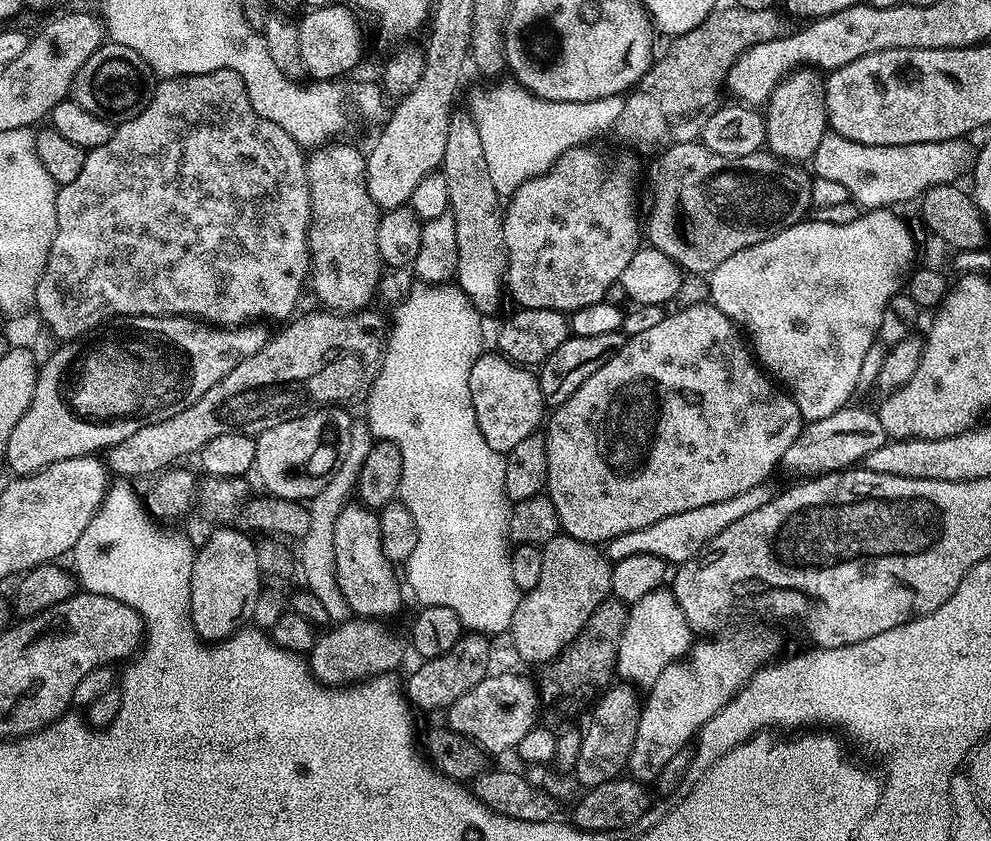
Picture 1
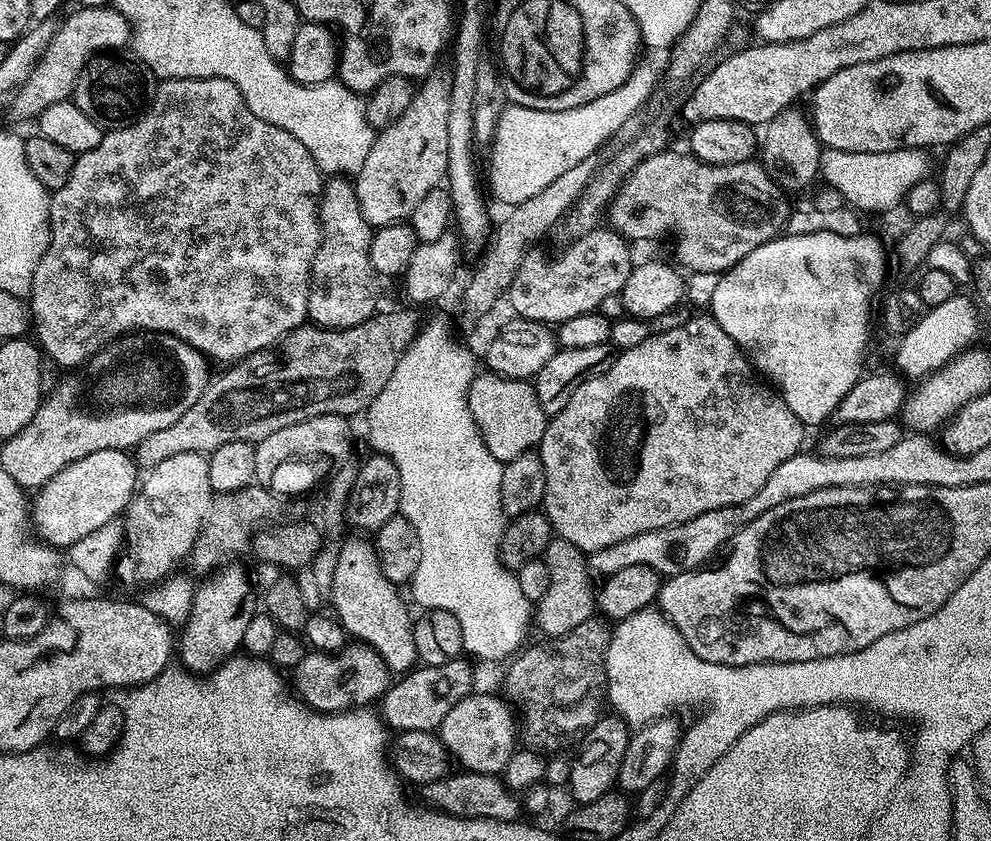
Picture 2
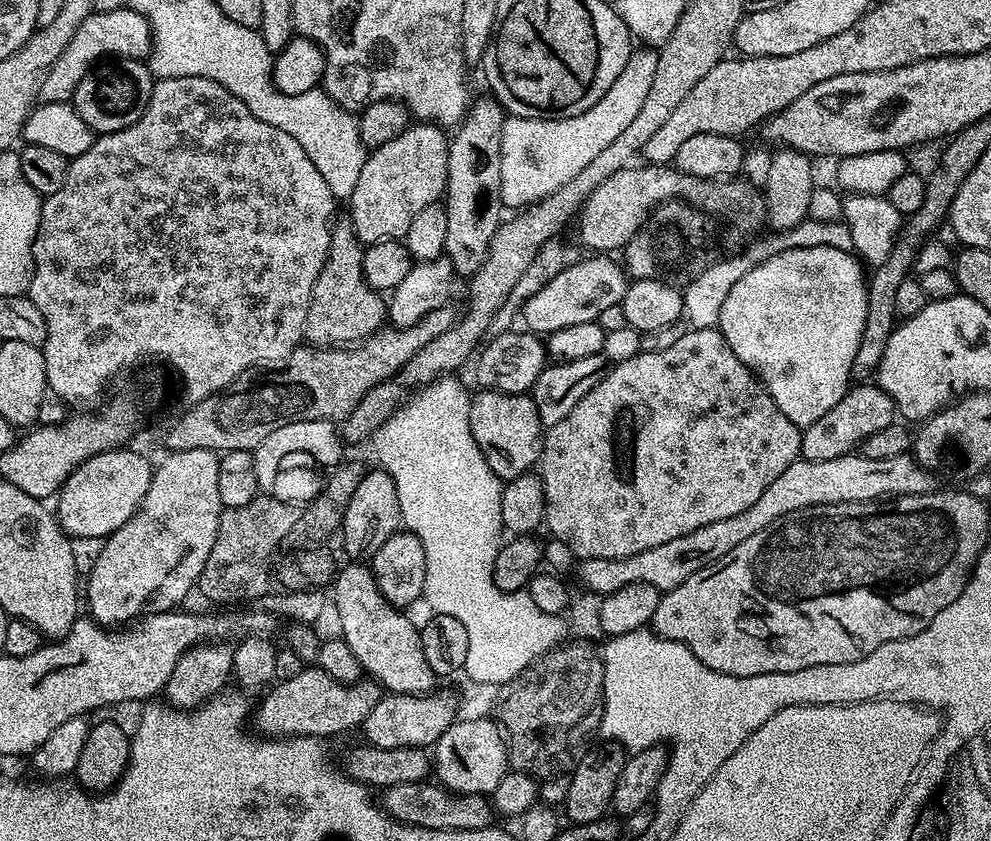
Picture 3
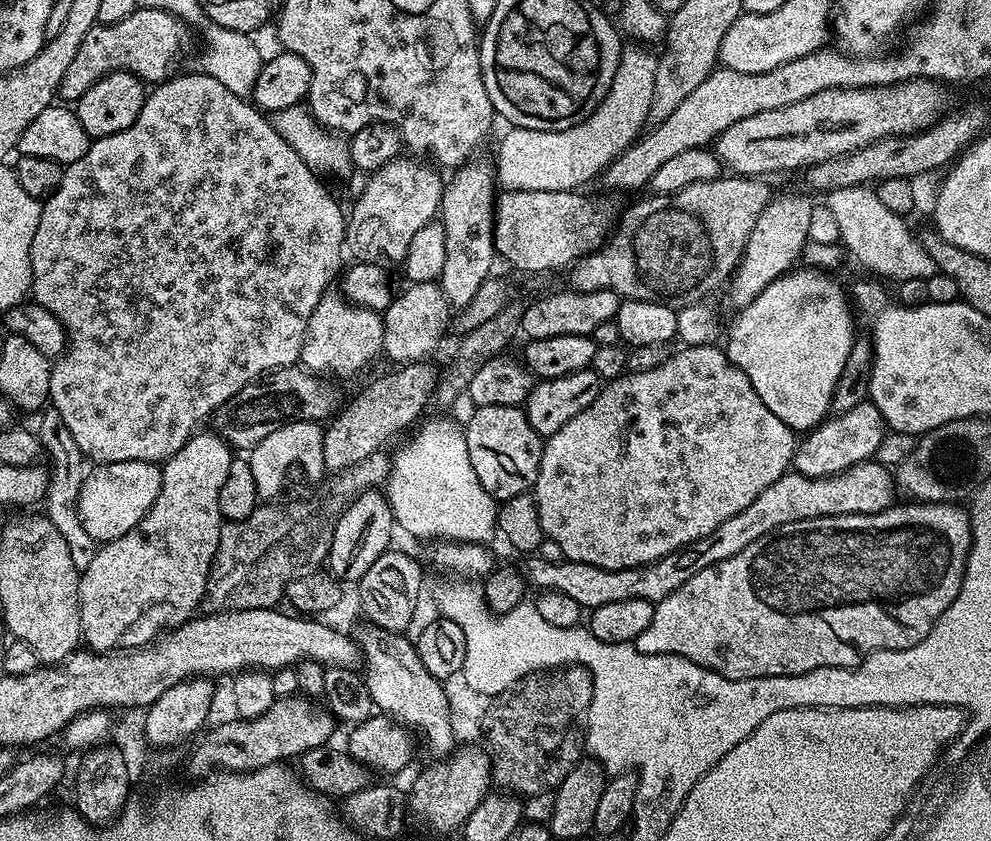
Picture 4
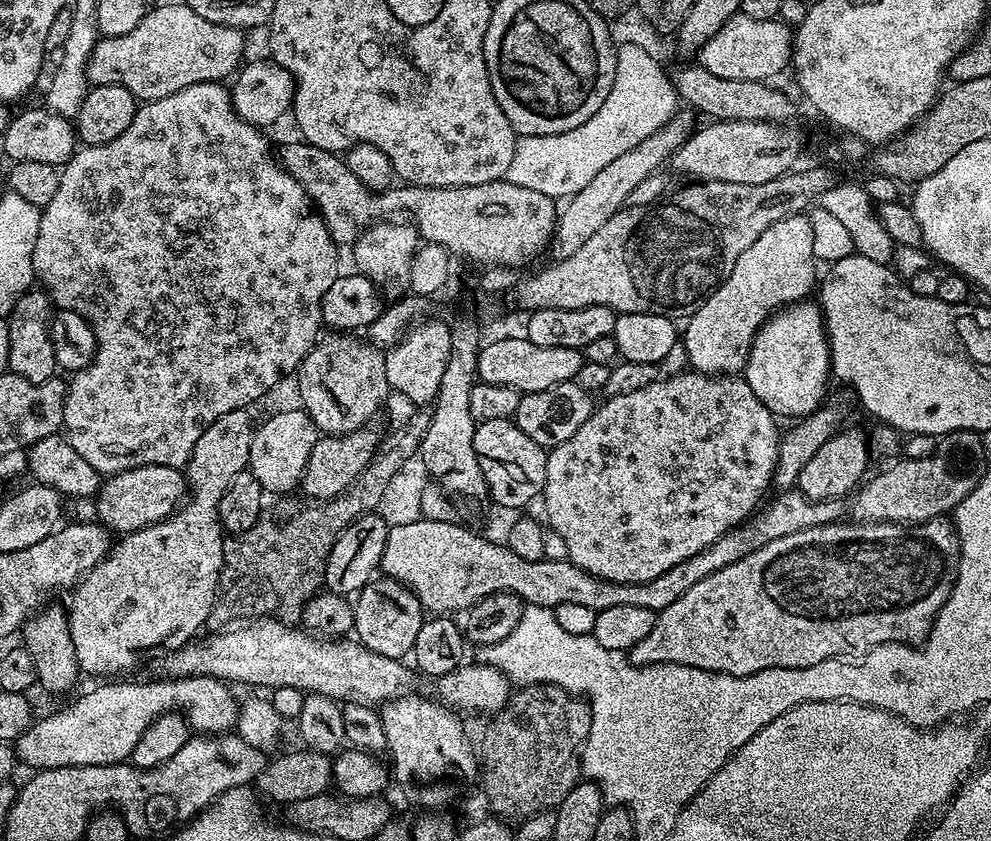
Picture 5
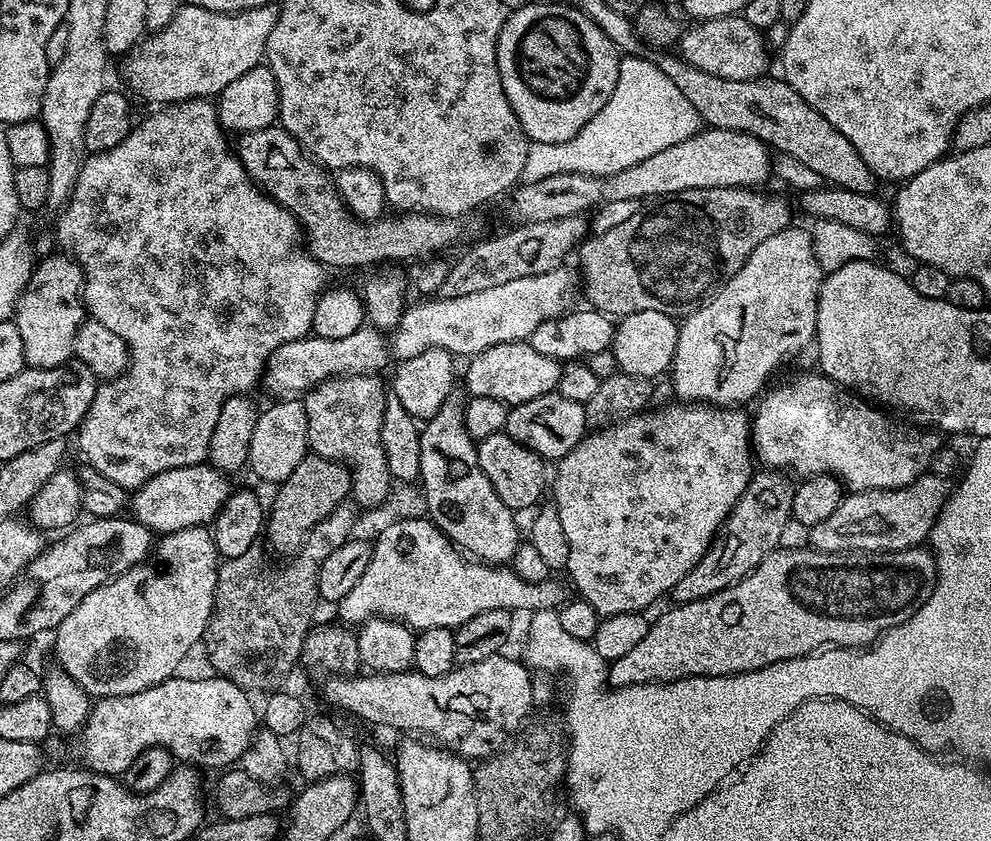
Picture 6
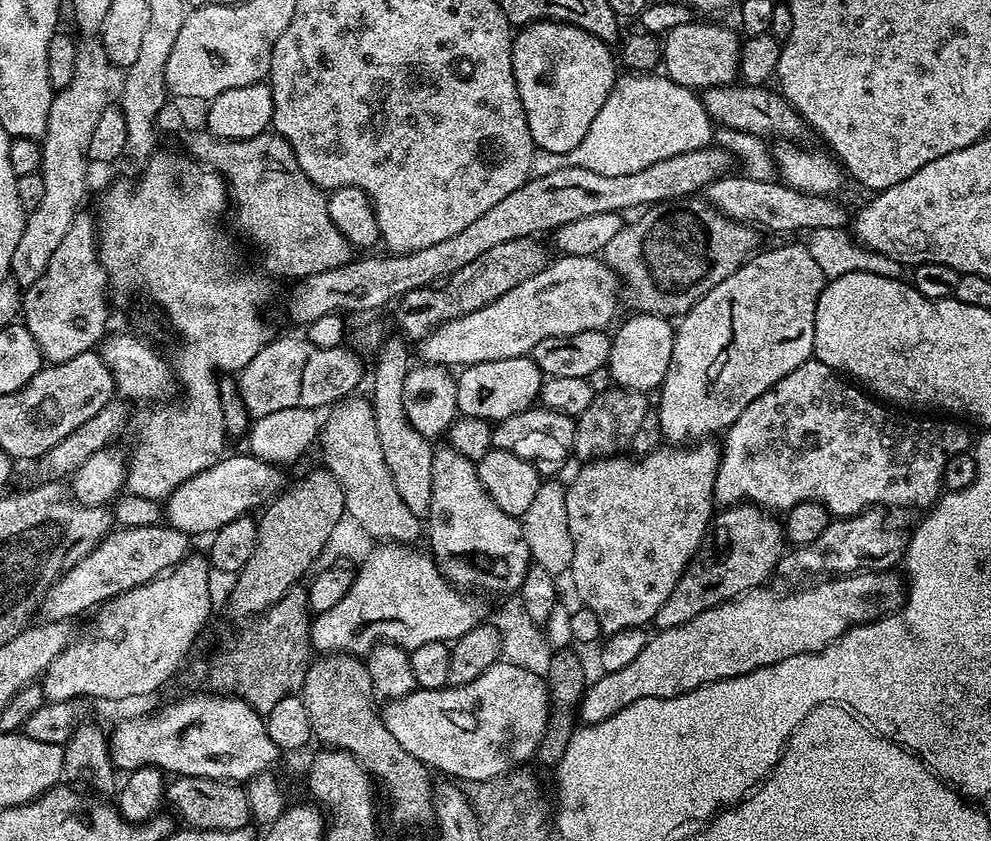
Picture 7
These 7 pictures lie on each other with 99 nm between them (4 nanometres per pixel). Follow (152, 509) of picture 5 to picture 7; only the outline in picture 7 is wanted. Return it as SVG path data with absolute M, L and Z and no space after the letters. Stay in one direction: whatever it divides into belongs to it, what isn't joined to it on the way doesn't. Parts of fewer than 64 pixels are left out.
M251 454L243 455L225 455L214 466L202 470L202 474L182 482L182 486L175 488L162 508L167 527L182 530L192 538L202 535L203 532L215 534L219 528L226 526L226 522L249 515L253 511L251 508L267 492L275 493L281 487L279 467Z

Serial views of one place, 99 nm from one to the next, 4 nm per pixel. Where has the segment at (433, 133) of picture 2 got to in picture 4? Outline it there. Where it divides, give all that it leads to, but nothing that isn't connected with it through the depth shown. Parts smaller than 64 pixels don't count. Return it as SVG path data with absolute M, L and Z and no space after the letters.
M401 154L396 157L395 160L391 160L390 162L386 162L386 166L382 166L377 172L371 173L367 177L368 180L364 184L364 189L360 192L360 197L356 200L356 205L353 206L352 212L350 208L350 215L346 220L346 227L344 230L344 239L346 241L346 252L352 255L351 259L353 261L362 263L362 264L383 264L385 266L393 266L392 264L399 265L406 258L406 250L410 246L410 238L414 238L414 234L418 234L418 230L422 230L422 226L426 226L427 224L433 223L437 219L439 210L440 210L440 199L442 198L442 194L444 193L445 181L440 180L440 176L435 172L437 169L435 167L432 168L423 168L420 164L415 164L412 160L407 160L407 155Z

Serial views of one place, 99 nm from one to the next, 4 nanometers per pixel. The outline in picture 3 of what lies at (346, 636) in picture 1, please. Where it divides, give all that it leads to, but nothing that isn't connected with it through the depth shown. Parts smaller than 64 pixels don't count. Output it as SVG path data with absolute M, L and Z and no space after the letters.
M305 666L302 674L297 674L294 678L286 678L273 683L271 687L263 693L264 701L260 704L260 709L255 709L254 720L261 728L263 735L268 738L287 738L290 736L314 736L317 738L329 738L328 736L340 736L343 732L348 732L351 728L359 729L364 720L378 706L382 695L379 684L371 679L361 679L360 683L351 686L337 684L321 668L315 666Z

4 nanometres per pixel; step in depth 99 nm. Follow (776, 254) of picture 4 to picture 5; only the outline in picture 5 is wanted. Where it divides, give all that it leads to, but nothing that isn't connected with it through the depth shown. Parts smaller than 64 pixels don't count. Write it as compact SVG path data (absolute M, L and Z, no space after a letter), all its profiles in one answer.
M807 215L787 216L762 230L754 246L742 250L734 270L687 317L688 329L683 329L682 341L688 364L695 371L709 374L739 373L748 360L752 337L769 315L768 307L803 301L812 283L817 283L816 263L814 231Z

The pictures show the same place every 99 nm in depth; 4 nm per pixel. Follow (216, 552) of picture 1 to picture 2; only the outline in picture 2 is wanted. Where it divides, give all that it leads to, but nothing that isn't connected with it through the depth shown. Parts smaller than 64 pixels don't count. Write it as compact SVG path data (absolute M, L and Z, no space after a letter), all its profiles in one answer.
M229 562L221 564L215 572L211 573L192 593L192 609L188 615L186 623L183 625L184 633L180 636L180 650L178 646L178 660L189 672L197 674L211 674L214 669L224 665L226 660L231 660L233 656L241 651L246 626L250 626L250 618L258 611L258 596L252 593L252 584L248 581L248 572L240 562Z

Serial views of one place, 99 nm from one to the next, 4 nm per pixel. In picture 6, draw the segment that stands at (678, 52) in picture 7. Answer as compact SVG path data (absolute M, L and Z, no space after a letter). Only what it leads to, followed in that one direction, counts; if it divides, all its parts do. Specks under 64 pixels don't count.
M743 15L701 20L693 23L691 27L678 41L679 55L690 66L718 78L740 80L763 77L769 71L767 68L770 49L765 43L765 33L750 26L750 22L746 22Z

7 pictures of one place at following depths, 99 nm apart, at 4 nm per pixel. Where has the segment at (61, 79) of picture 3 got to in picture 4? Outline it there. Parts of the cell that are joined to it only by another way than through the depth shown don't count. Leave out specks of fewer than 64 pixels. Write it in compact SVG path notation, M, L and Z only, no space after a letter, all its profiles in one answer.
M137 7L130 18L122 18L117 24L97 23L82 38L74 62L66 69L58 89L61 101L75 102L80 99L94 82L98 82L111 72L132 72L140 80L155 86L171 77L176 64L176 55L180 52L180 43L184 40L186 25L177 16L171 16L166 10Z

